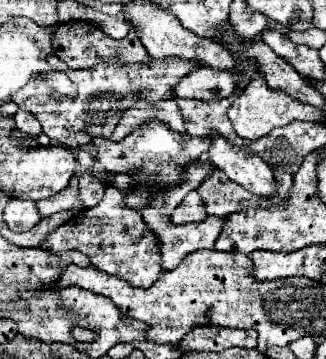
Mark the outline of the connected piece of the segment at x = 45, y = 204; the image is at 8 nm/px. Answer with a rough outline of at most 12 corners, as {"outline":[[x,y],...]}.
{"outline":[[78,178],[66,190],[40,200],[42,218],[60,210],[78,214],[80,202]]}

